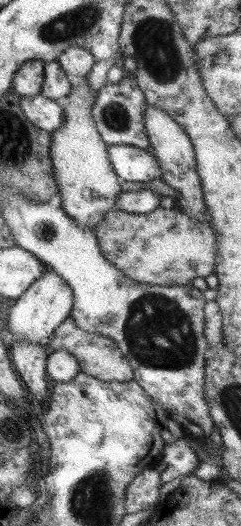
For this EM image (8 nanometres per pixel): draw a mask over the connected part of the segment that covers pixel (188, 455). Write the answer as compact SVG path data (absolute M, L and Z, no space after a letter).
M184 435L182 439L172 444L165 444L162 451L162 462L167 464L167 468L161 472L162 483L169 483L175 478L181 478L194 473L199 465L199 457L190 446L189 435Z

